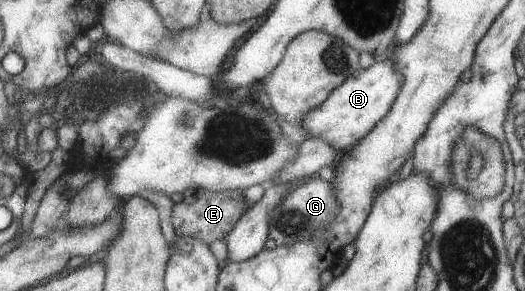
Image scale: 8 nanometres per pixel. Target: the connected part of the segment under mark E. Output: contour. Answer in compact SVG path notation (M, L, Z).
M189 189L183 193L184 199L175 204L171 223L178 236L202 240L210 246L216 240L224 240L234 229L235 224L245 213L245 191L231 190L211 193L205 190Z

